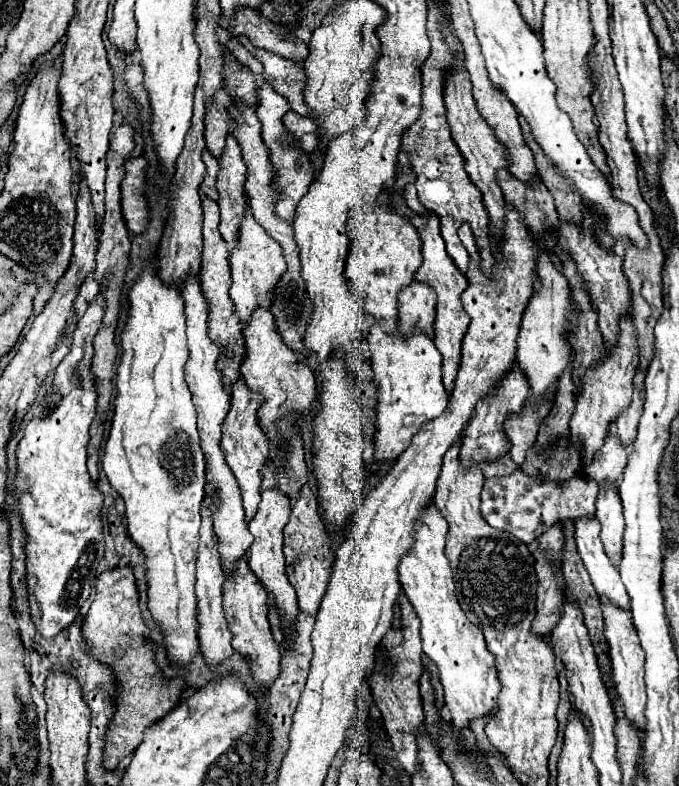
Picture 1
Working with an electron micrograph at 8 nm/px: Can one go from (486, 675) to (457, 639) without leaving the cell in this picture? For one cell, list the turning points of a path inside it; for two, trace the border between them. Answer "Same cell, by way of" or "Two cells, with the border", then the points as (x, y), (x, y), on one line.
Same cell, by way of (463, 664)

